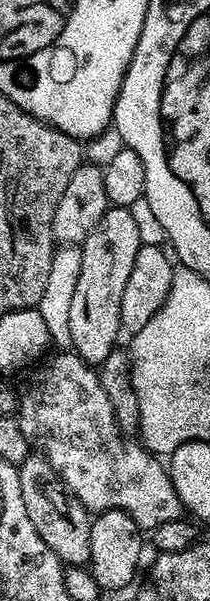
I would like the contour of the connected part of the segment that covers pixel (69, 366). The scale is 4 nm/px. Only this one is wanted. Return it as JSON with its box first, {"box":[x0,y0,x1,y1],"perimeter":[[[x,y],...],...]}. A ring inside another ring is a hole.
{"box":[17,352,184,532],"perimeter":[[[74,352],[53,354],[44,357],[26,375],[27,383],[17,390],[17,421],[21,432],[31,439],[32,447],[49,460],[53,472],[57,472],[59,479],[67,485],[67,491],[88,512],[123,510],[133,516],[139,529],[144,532],[179,520],[184,513],[183,501],[177,496],[177,488],[173,488],[168,467],[164,463],[162,466],[159,463],[162,461],[142,441],[128,436],[119,427],[113,416],[113,404],[109,404],[109,396],[105,396],[105,388],[101,388],[98,373]]]}

